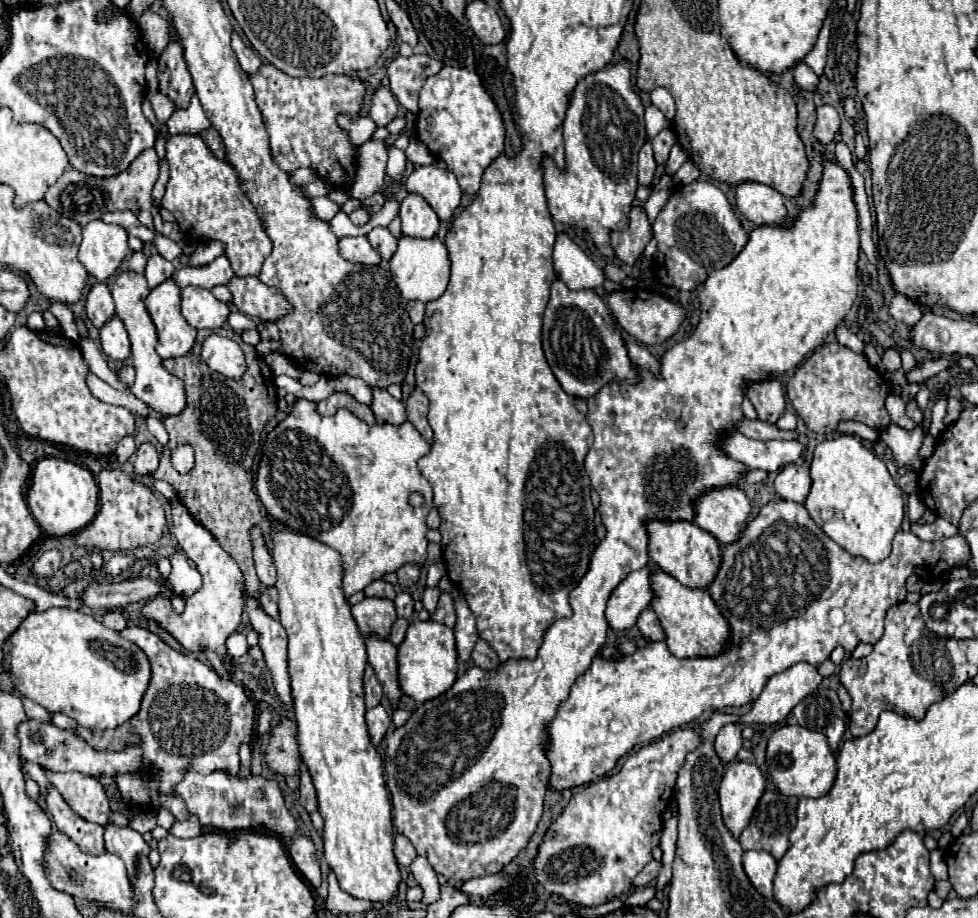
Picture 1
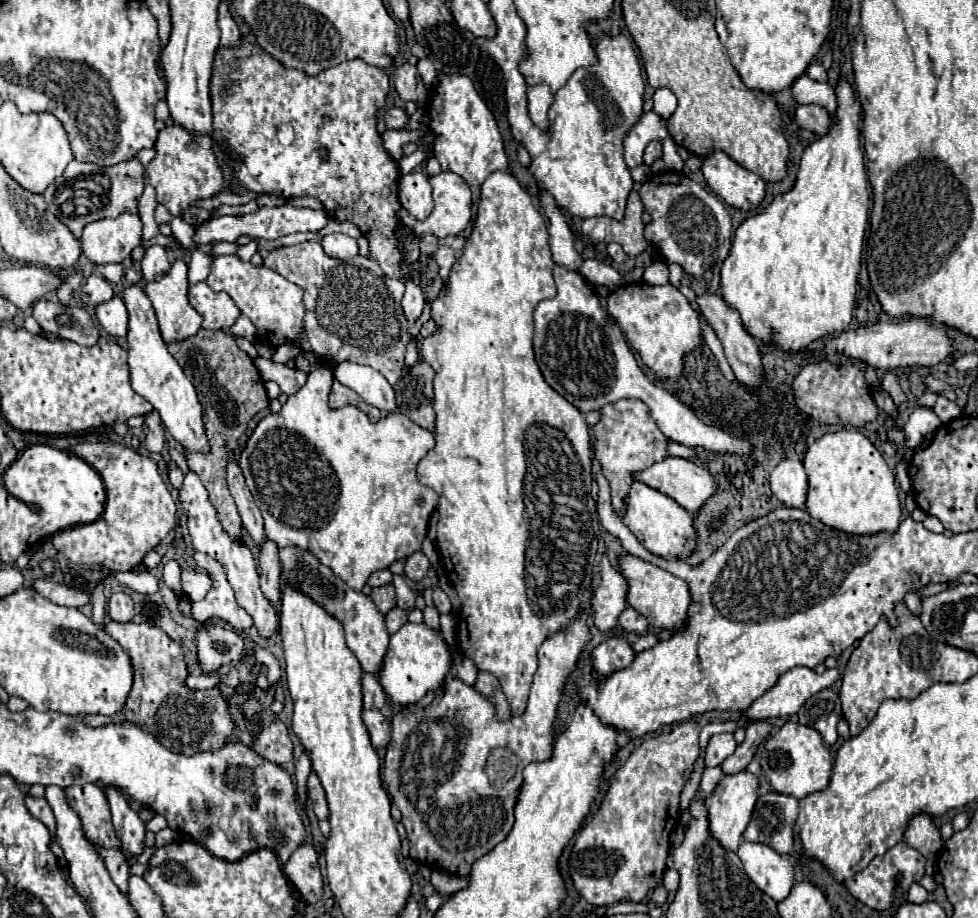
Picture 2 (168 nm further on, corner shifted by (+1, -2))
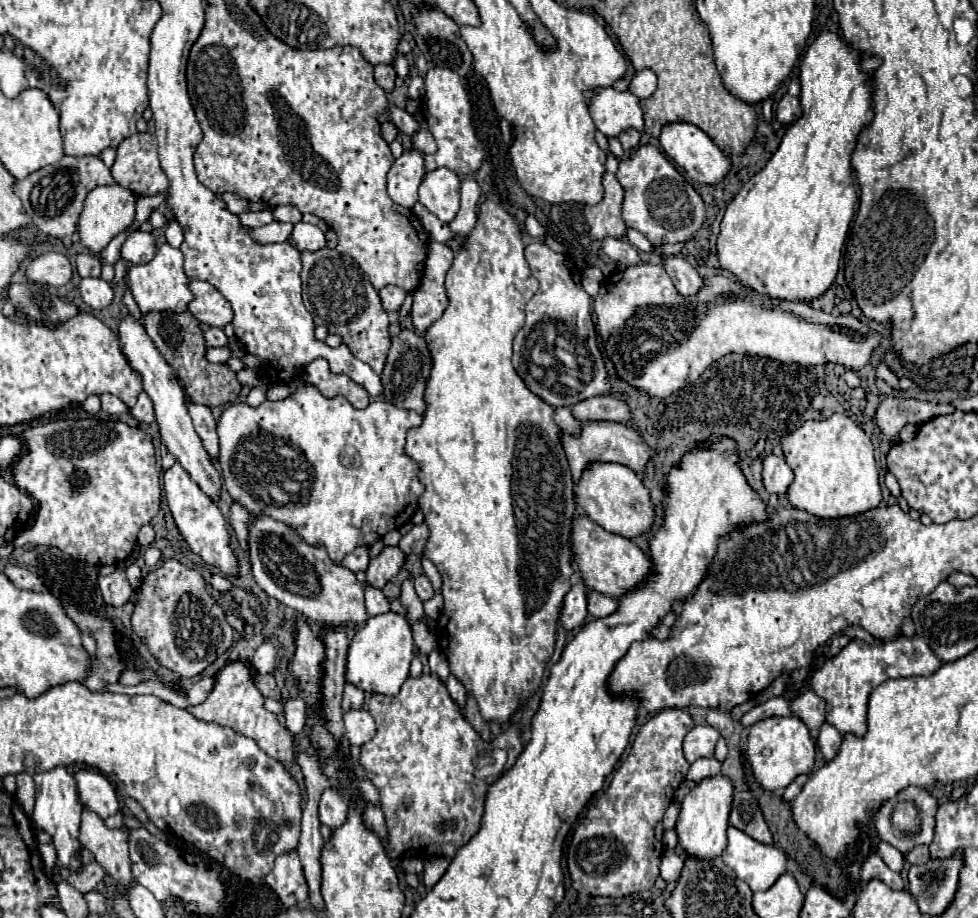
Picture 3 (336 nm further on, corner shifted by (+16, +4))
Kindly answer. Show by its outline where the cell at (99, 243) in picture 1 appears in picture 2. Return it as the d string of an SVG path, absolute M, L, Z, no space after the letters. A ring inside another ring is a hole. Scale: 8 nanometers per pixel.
M121 212L117 218L103 218L85 226L81 246L93 264L123 262L141 244L143 222L139 214Z

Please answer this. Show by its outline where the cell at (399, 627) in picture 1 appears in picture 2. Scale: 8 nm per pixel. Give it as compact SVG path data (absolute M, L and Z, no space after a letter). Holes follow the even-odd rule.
M391 608L387 614L385 614L385 626L387 626L387 632L393 634L395 630L399 630L403 624L407 622L407 612L401 610L401 608Z

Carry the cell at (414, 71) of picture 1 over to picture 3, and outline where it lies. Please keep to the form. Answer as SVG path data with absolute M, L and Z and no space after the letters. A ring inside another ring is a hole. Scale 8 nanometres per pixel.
M378 64L378 66L374 66L374 78L376 78L378 86L382 86L386 92L390 92L390 90L394 90L396 70L392 64Z

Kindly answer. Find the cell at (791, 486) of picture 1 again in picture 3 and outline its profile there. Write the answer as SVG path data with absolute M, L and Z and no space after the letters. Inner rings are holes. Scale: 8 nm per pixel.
M774 454L764 458L762 482L764 482L764 488L770 494L776 494L778 498L784 498L792 480L794 480L794 474L792 474L792 470L790 470L790 466L786 464L784 458L774 456Z

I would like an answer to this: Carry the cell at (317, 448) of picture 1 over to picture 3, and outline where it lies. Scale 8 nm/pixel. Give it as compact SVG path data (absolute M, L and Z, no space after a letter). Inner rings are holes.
M294 376L288 386L292 388L292 394L284 400L278 400L278 402L262 402L260 406L252 408L248 404L232 404L224 410L220 422L218 422L218 438L220 438L220 456L218 456L218 462L222 466L222 478L224 478L224 486L228 490L228 494L232 496L232 500L236 500L238 504L244 504L244 508L248 508L250 516L252 518L258 518L258 516L270 516L278 522L284 522L288 526L292 526L302 538L306 544L312 544L312 546L324 546L330 560L334 564L342 564L344 556L348 552L352 552L352 548L358 548L360 544L364 546L372 546L376 540L380 540L384 534L388 534L390 530L398 530L400 526L404 526L406 522L412 520L414 512L418 510L418 500L420 500L420 494L424 492L424 486L420 484L420 480L416 478L416 464L414 460L410 460L408 456L404 456L402 448L406 444L406 434L410 428L414 426L420 426L422 424L422 416L412 412L412 410L402 410L402 408L396 408L388 402L370 402L366 410L356 410L344 396L336 396L336 398L324 398L320 394L320 390L306 382L302 376Z

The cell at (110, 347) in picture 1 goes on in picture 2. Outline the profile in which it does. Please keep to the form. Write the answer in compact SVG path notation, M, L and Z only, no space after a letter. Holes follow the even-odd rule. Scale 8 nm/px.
M113 296L107 302L97 306L97 320L105 328L109 336L125 336L127 334L127 308L121 296Z

